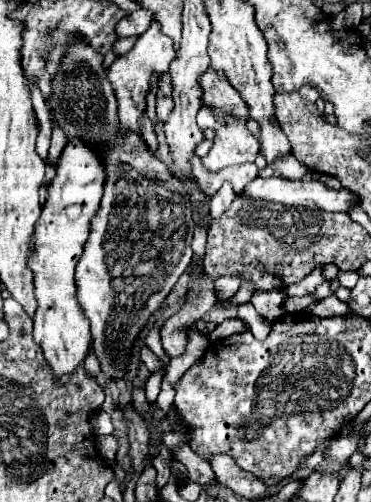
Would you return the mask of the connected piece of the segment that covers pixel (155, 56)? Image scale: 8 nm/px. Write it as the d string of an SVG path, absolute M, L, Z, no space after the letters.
M152 20L150 28L138 36L136 44L132 46L132 50L120 58L116 58L112 62L112 66L106 70L108 82L114 90L114 96L118 100L118 118L120 118L120 128L122 134L126 132L136 132L140 134L140 126L138 120L146 110L146 96L150 92L152 86L152 76L162 76L168 72L170 62L176 58L176 50L174 50L174 42L172 38L166 38L166 34L162 34L158 22Z

